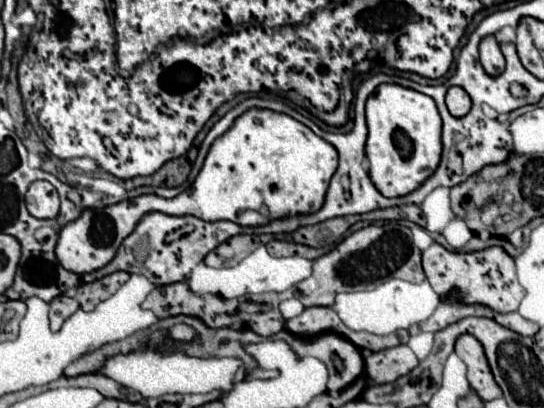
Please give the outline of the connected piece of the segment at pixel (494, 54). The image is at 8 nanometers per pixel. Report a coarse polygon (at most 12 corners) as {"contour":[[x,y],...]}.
{"contour":[[494,37],[480,43],[480,63],[490,77],[504,71],[504,55]]}

